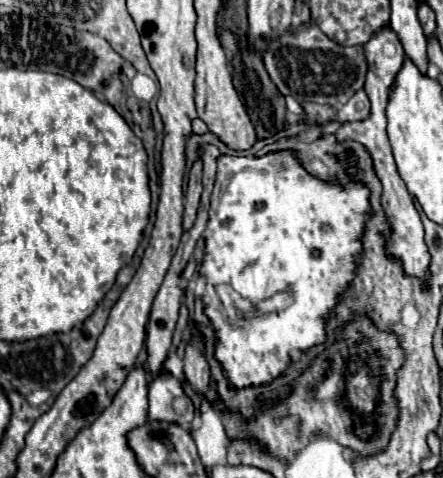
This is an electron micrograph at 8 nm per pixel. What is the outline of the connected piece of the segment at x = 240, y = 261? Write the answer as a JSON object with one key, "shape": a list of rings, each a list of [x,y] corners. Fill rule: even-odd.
{"shape":[[[290,149],[272,151],[262,157],[220,155],[216,165],[216,181],[210,193],[208,227],[204,235],[204,259],[200,263],[200,275],[206,279],[206,295],[202,299],[204,315],[210,319],[216,335],[214,359],[220,363],[228,385],[234,389],[270,385],[288,369],[292,349],[308,351],[326,341],[326,323],[334,315],[332,311],[342,293],[356,277],[356,261],[362,255],[362,237],[366,219],[370,217],[370,189],[362,181],[348,181],[344,185],[322,181],[310,175],[298,161],[296,151]],[[218,283],[230,283],[236,291],[248,295],[248,299],[264,299],[292,285],[296,299],[292,307],[264,319],[252,319],[244,331],[232,331],[220,315],[220,303],[208,301]]]}

